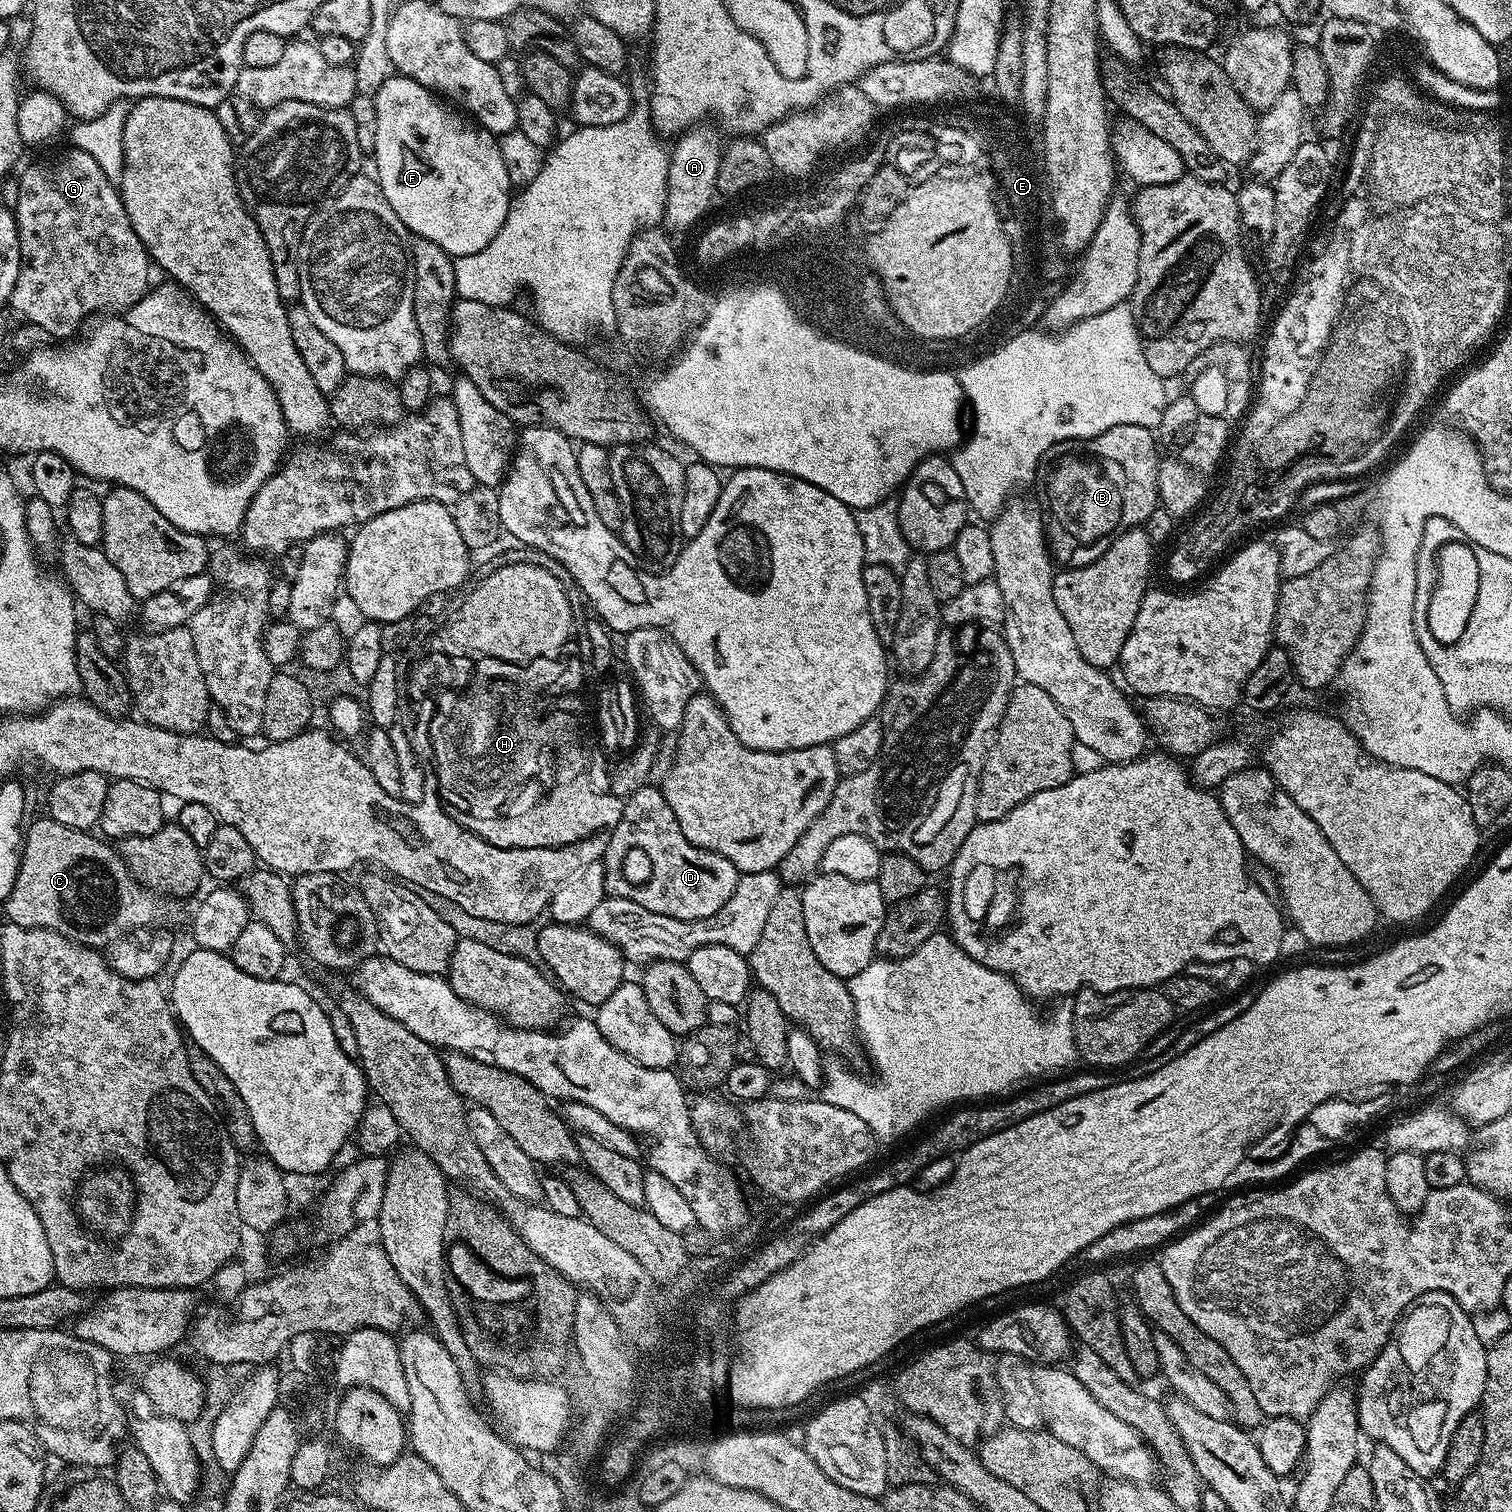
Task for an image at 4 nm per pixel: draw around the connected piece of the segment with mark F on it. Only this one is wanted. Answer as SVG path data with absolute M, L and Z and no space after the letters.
M393 74L388 81L383 82L381 88L374 95L374 99L376 101L376 133L372 143L374 157L376 156L374 176L375 179L379 180L382 194L386 198L386 202L390 202L394 214L398 214L398 218L407 226L413 237L429 240L438 246L442 246L442 250L446 250L448 255L453 258L466 254L478 254L478 250L490 246L490 242L498 234L498 230L502 230L502 222L506 222L508 207L512 204L514 195L514 187L510 182L506 163L504 163L500 153L499 139L493 133L477 126L467 115L461 114L459 111L448 113L449 105L437 93L431 92L429 88L422 87L409 76Z

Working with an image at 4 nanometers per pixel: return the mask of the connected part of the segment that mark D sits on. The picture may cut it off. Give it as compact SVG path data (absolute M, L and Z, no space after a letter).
M659 787L638 790L624 800L624 809L608 836L602 857L604 886L613 896L630 898L654 914L666 914L679 920L705 920L734 894L741 872L722 854L690 843L674 818Z

